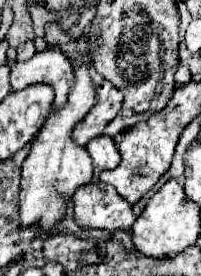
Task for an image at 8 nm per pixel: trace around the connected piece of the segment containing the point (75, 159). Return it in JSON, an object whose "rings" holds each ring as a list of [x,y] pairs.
{"rings":[[[50,23],[46,27],[46,41],[48,41],[48,45],[60,47],[72,59],[72,63],[76,67],[76,83],[68,95],[66,107],[52,111],[48,115],[38,137],[32,141],[32,149],[30,149],[28,157],[24,159],[22,185],[20,185],[20,223],[24,227],[36,223],[36,225],[40,225],[40,229],[50,231],[50,229],[54,229],[54,225],[60,219],[64,219],[66,203],[74,195],[76,187],[92,181],[92,159],[84,147],[72,143],[70,133],[72,133],[72,127],[80,119],[84,119],[84,115],[94,105],[96,85],[92,83],[90,73],[88,73],[88,63],[90,63],[88,51],[76,51],[76,45],[74,45],[76,39],[72,35],[64,33],[56,23]]]}

